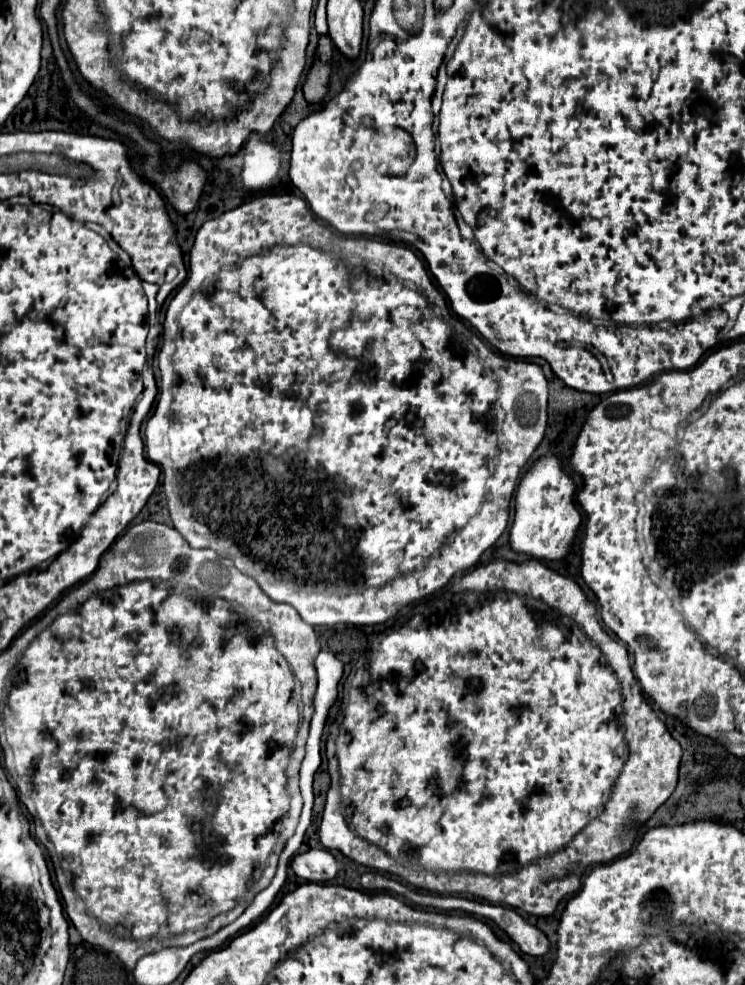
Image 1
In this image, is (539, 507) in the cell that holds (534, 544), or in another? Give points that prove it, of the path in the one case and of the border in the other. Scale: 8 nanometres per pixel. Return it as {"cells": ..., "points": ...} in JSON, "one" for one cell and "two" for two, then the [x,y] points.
{"cells":"one","points":[[526,545]]}

